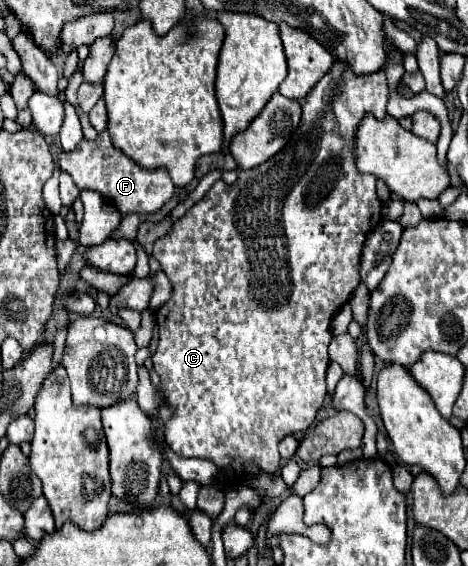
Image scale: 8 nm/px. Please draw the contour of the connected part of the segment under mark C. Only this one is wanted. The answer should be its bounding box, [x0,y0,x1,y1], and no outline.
[152,60,390,484]

